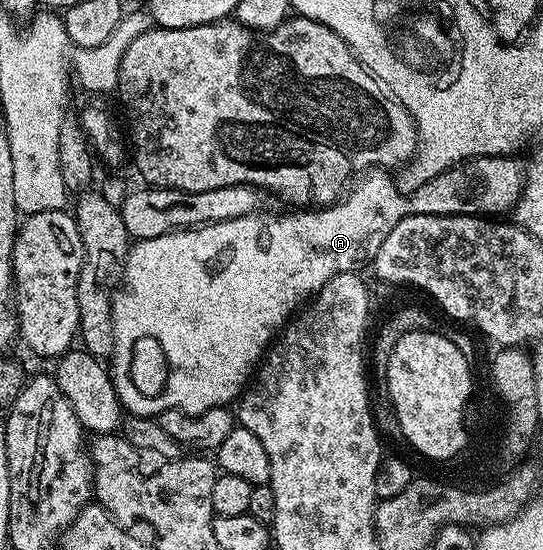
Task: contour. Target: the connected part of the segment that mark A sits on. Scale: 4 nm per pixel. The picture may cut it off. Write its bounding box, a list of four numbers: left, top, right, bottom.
[109,154,525,418]

